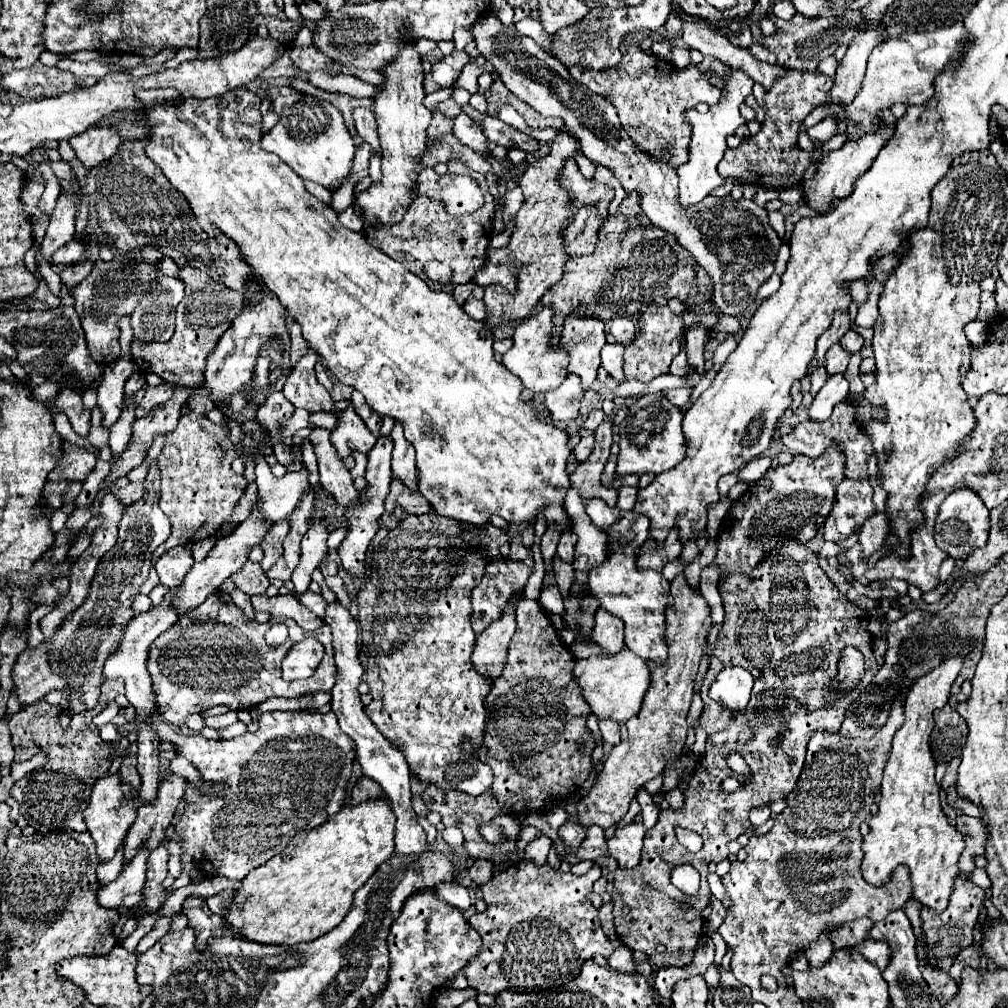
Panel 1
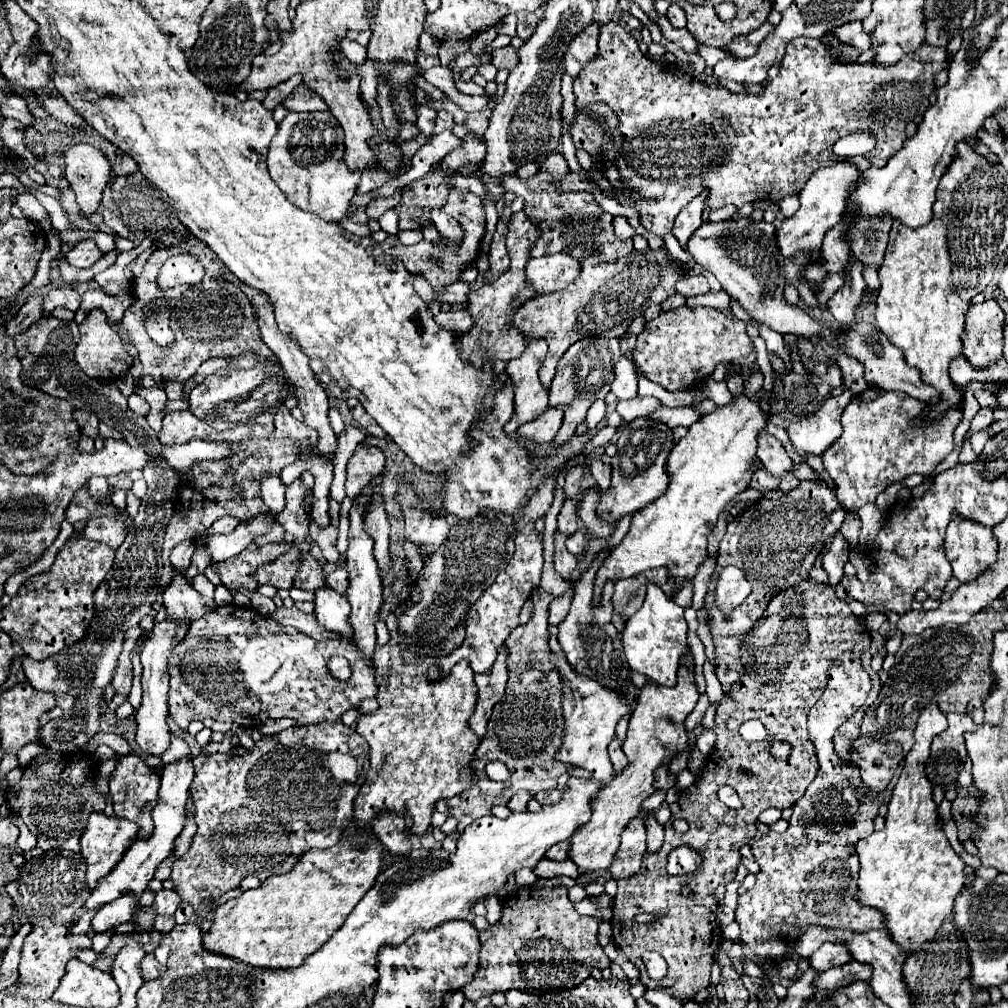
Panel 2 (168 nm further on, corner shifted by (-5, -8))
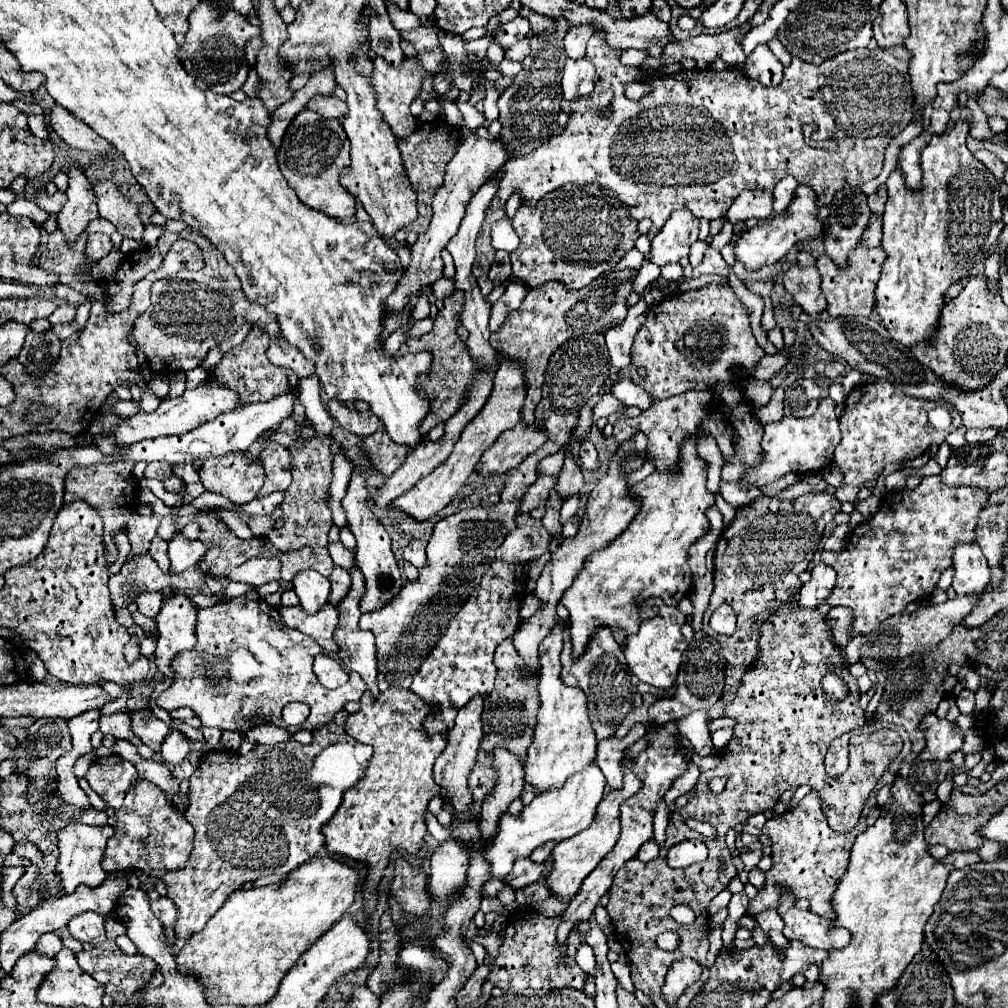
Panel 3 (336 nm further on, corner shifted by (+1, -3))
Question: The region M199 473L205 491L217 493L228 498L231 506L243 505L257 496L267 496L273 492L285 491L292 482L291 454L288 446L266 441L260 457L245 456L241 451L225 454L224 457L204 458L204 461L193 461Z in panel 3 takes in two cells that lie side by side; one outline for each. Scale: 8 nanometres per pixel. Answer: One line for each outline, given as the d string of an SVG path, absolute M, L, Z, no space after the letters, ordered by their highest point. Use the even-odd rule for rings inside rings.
M267 440L260 453L260 460L266 473L266 481L258 496L264 497L273 492L285 491L292 482L291 454L288 446Z
M242 451L225 454L224 457L204 458L204 461L193 461L192 463L199 473L199 479L205 491L215 492L228 498L231 506L243 505L252 501L265 485L266 473L260 457L245 456Z

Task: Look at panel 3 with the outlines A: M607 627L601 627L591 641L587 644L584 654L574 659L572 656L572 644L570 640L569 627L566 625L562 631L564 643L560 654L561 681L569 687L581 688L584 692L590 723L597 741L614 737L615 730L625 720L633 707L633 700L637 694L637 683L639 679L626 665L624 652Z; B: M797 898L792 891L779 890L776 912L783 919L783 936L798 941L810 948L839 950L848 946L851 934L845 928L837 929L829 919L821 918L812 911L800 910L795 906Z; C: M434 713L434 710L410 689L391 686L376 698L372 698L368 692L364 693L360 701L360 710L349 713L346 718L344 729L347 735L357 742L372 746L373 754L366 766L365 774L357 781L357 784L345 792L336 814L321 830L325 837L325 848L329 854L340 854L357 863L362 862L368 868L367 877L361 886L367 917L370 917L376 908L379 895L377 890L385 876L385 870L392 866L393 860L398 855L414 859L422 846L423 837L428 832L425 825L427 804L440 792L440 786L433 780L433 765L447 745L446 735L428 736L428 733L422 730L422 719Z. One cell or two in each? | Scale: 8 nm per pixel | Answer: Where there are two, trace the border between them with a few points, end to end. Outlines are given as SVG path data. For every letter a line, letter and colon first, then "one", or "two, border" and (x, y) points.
A: one
B: one
C: one

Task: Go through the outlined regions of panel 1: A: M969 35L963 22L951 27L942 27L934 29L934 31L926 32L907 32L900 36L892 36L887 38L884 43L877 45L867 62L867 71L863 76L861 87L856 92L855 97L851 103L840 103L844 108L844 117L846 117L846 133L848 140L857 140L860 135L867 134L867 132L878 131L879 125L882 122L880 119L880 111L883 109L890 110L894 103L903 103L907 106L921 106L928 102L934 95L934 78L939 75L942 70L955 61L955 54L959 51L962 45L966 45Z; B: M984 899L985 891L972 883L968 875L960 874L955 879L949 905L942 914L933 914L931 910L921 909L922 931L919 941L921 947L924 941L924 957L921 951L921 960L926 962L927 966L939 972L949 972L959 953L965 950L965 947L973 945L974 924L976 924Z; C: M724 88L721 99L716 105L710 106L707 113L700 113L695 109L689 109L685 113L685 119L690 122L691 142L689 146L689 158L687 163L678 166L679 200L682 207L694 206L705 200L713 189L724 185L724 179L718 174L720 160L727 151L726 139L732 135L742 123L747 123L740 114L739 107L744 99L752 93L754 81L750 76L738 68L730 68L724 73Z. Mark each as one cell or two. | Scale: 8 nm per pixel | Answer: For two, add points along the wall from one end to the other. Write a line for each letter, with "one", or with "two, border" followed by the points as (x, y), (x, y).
A: one
B: one
C: one

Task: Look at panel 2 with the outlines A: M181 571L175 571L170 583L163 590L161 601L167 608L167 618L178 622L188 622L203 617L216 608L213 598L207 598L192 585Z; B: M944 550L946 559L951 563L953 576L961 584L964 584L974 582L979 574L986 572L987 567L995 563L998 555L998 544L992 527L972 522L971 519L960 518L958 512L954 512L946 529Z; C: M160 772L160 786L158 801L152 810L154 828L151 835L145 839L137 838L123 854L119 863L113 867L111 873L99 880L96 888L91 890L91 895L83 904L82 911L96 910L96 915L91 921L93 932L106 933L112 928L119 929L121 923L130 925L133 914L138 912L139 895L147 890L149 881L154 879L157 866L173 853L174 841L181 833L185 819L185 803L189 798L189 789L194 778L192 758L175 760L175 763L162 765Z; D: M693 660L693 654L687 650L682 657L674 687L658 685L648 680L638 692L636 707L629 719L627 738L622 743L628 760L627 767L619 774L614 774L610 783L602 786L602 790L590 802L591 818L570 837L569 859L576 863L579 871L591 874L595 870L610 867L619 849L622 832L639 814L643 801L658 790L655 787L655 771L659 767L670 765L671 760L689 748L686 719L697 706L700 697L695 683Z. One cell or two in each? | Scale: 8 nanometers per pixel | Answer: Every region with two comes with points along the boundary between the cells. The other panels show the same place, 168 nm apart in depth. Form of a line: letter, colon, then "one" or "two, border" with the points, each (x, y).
A: one
B: one
C: two, border (138, 895), (131, 892), (121, 893), (112, 901), (102, 904), (96, 910)
D: one

